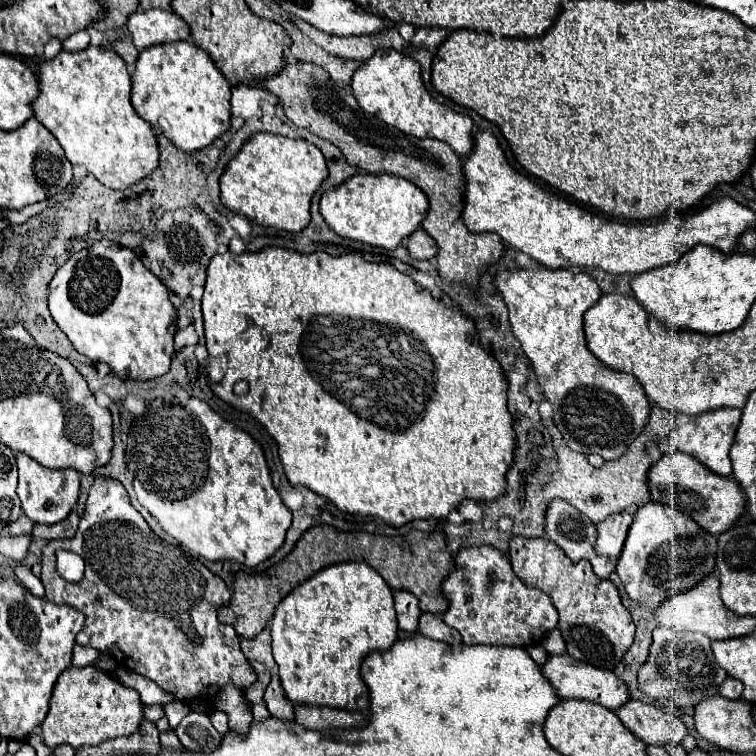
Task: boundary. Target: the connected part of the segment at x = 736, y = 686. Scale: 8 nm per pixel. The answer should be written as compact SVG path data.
M728 677L728 679L720 685L718 693L720 693L722 697L726 697L726 699L740 699L740 695L742 695L742 683L740 683L738 679Z

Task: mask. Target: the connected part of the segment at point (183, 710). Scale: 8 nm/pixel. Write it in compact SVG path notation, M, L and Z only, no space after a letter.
M174 701L174 703L168 703L168 705L162 705L168 721L170 721L170 729L174 731L178 727L178 723L190 712L189 706L182 701Z

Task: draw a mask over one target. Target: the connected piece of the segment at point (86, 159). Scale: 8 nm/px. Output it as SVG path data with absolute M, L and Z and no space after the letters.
M88 45L86 49L82 51L60 51L54 59L48 59L48 61L42 61L40 67L38 67L38 87L40 87L40 95L32 101L32 111L36 115L36 119L50 131L54 133L54 137L58 139L58 143L64 147L64 153L68 157L70 163L74 165L82 165L86 167L86 171L90 175L94 175L100 183L104 183L106 187L112 187L112 189L126 189L134 183L138 183L140 179L148 177L156 167L158 167L158 145L156 145L156 137L154 137L154 131L152 131L152 125L148 125L132 107L130 103L130 73L126 71L126 63L122 61L122 57L118 53L114 53L112 49L104 49L104 47L94 47L94 45Z

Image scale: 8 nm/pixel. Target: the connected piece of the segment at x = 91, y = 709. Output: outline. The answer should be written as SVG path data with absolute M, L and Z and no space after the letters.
M96 667L66 669L52 691L50 711L42 723L42 739L48 747L62 743L74 749L82 745L100 745L106 739L132 735L142 721L142 701L134 689L120 685L110 673Z

